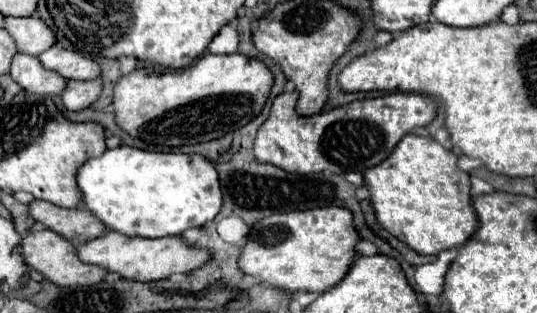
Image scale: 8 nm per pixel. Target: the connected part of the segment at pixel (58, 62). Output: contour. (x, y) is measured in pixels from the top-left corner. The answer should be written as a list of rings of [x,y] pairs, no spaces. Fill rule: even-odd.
[[[50,47],[48,51],[40,53],[38,59],[46,69],[62,75],[64,79],[90,81],[90,79],[96,79],[100,75],[100,67],[96,61],[82,57],[76,51],[62,49],[62,47]]]

